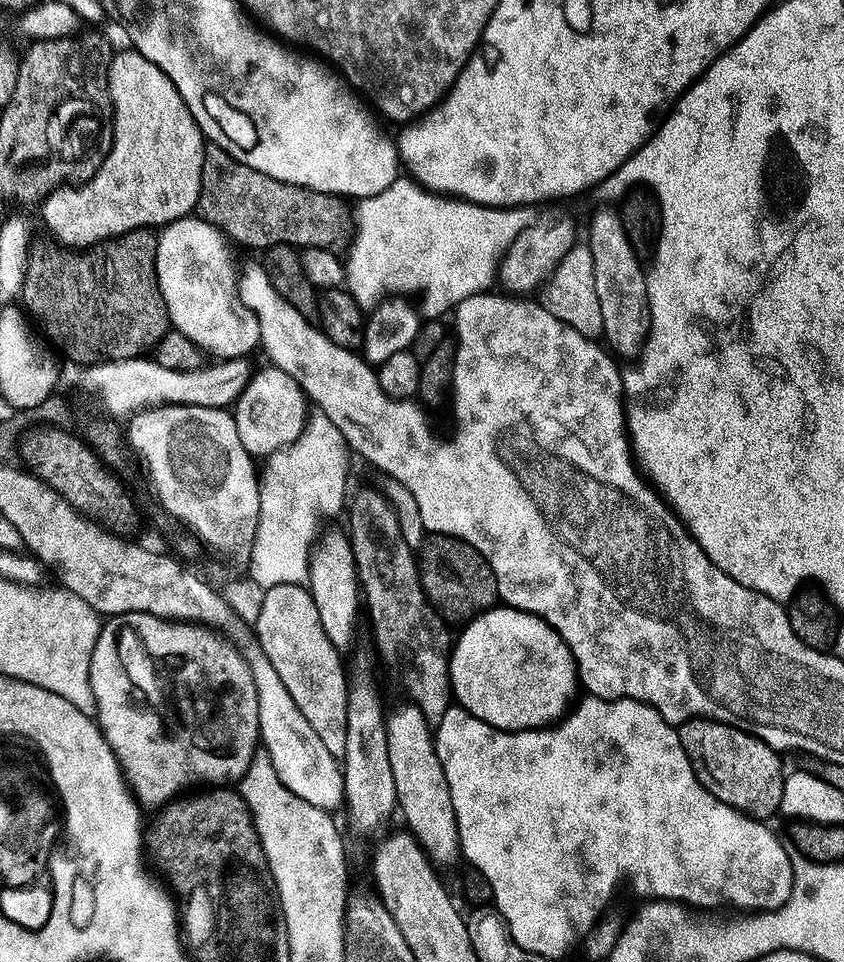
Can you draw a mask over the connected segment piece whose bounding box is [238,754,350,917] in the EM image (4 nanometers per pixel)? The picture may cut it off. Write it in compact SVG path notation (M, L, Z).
M257 754L252 765L238 782L238 791L244 803L252 811L252 820L256 824L256 832L260 835L260 845L268 859L268 868L272 872L272 883L276 886L277 897L292 896L294 902L304 900L304 905L316 904L328 916L343 917L350 899L348 892L348 866L344 862L344 844L336 833L333 817L320 808L310 806L302 798L298 798L278 778L272 760L267 754Z

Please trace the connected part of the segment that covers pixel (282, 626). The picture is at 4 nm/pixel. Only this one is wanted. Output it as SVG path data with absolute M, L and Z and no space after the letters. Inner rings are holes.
M283 584L273 588L263 589L260 609L256 612L254 631L260 649L266 654L270 666L278 670L278 678L282 678L282 686L290 690L290 698L294 698L294 706L302 710L306 722L314 726L314 734L322 738L326 750L337 758L343 757L346 750L346 730L348 729L348 686L349 677L344 676L342 654L326 636L322 628L322 618L318 616L318 606L314 602L311 592L303 584Z

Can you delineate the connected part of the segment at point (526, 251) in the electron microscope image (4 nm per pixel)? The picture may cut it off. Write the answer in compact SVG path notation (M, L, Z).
M552 212L541 220L533 219L526 230L522 230L522 234L518 234L518 238L514 238L511 246L504 251L498 269L499 287L504 287L501 289L508 294L535 293L576 243L576 224L570 217Z

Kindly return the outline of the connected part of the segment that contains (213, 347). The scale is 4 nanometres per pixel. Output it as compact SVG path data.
M189 214L182 217L180 220L173 220L170 224L163 225L162 231L159 233L156 242L156 277L158 278L158 286L162 290L162 298L168 307L168 318L171 327L175 331L186 334L186 338L190 338L190 342L194 342L200 347L200 351L205 354L211 354L216 358L244 358L249 354L252 344L248 339L259 337L260 327L258 326L258 318L252 313L251 310L243 302L240 301L240 281L238 279L238 264L232 261L232 252L230 249L229 241L226 239L223 232L219 228L215 228L213 224L207 224L205 220L201 220L199 215Z

